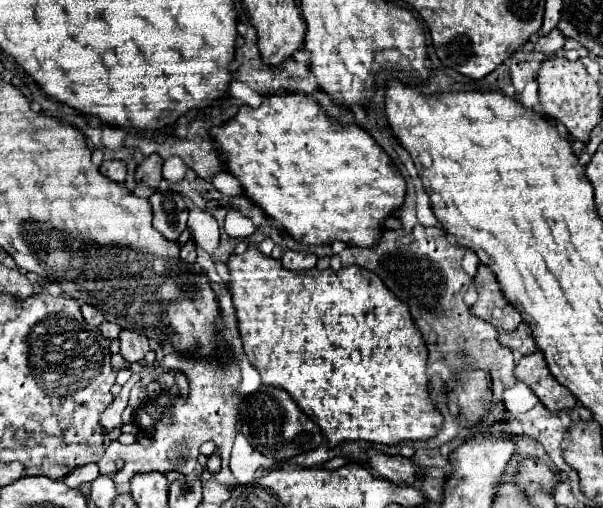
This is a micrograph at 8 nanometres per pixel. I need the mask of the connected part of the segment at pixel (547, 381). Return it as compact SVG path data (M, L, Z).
M542 351L522 357L522 361L516 365L514 375L518 381L526 383L536 393L536 397L542 401L542 405L548 411L558 413L558 411L570 411L576 407L574 395L564 385L560 385L548 371Z

